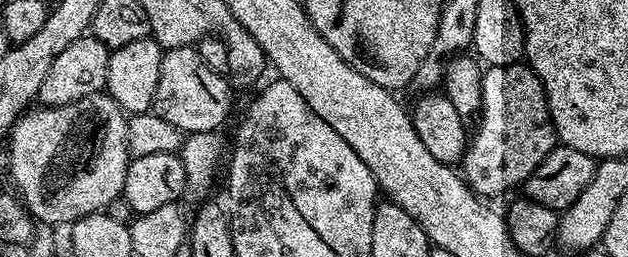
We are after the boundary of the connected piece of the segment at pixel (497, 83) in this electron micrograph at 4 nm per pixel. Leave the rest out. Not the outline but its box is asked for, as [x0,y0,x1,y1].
[460,61,556,197]

